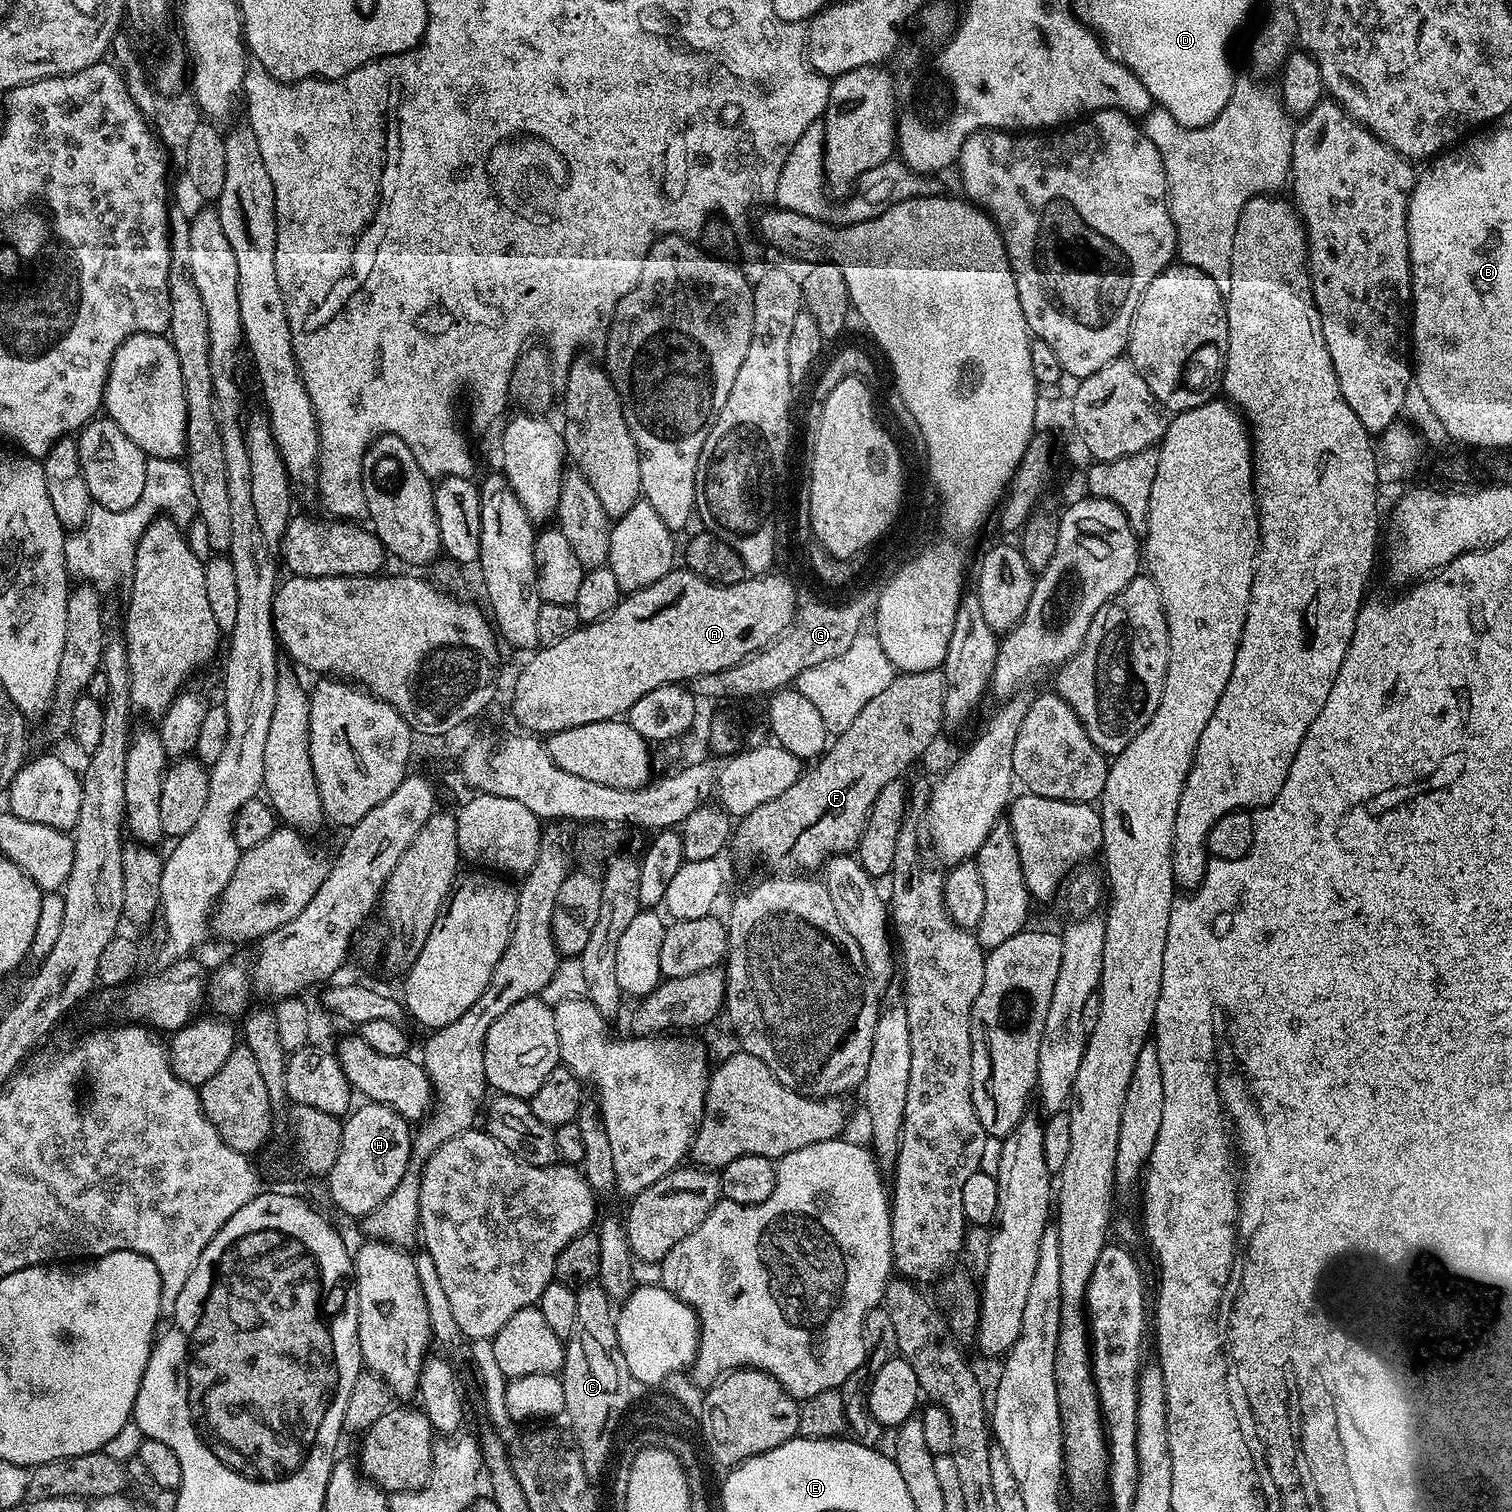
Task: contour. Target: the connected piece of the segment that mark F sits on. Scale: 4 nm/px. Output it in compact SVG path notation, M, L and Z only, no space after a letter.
M943 671L897 674L882 694L870 698L870 702L862 706L858 718L829 743L824 755L790 786L790 790L739 817L730 840L731 847L736 847L744 860L761 860L772 874L808 874L813 871L811 868L819 869L832 856L851 853L862 838L862 830L866 830L874 798L878 798L882 786L900 780L903 772L935 742L940 727L945 727L945 698Z

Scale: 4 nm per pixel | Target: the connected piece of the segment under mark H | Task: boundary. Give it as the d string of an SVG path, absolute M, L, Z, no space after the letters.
M364 1102L361 1105L361 1108L353 1107L343 1121L338 1158L326 1177L333 1202L346 1215L356 1216L355 1218L370 1214L386 1198L390 1198L390 1194L394 1194L394 1186L402 1182L413 1163L414 1132L409 1121L402 1119L394 1109L385 1104Z

